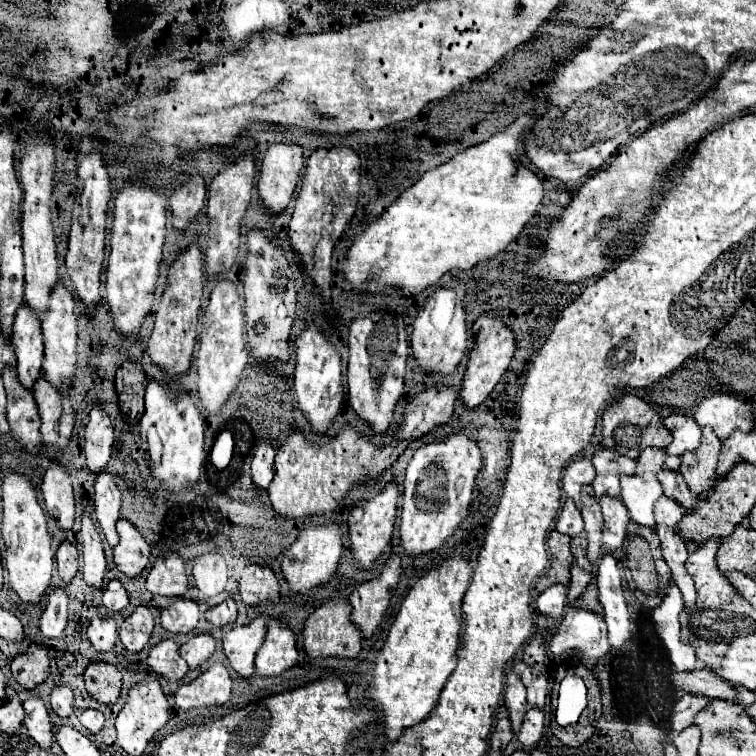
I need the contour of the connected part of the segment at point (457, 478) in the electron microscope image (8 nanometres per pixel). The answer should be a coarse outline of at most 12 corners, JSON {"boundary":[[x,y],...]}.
{"boundary":[[462,431],[406,467],[400,545],[440,549],[470,511],[480,449]]}

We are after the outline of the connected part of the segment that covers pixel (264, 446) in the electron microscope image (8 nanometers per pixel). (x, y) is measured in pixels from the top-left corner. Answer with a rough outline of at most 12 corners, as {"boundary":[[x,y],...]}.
{"boundary":[[270,441],[256,443],[252,481],[266,491],[274,477],[276,449]]}

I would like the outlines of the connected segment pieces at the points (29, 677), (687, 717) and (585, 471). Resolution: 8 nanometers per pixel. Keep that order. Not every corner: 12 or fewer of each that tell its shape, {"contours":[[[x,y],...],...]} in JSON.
{"contours":[[[32,645],[12,661],[12,675],[24,689],[48,679],[48,651]],[[684,695],[672,709],[670,735],[692,725],[692,717],[708,705],[706,697]],[[588,459],[568,465],[562,489],[580,507],[580,489],[596,477]]]}

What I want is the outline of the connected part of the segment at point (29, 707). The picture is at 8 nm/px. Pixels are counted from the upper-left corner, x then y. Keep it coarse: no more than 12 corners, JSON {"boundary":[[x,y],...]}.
{"boundary":[[40,697],[24,701],[24,727],[40,749],[52,745],[50,715]]}

